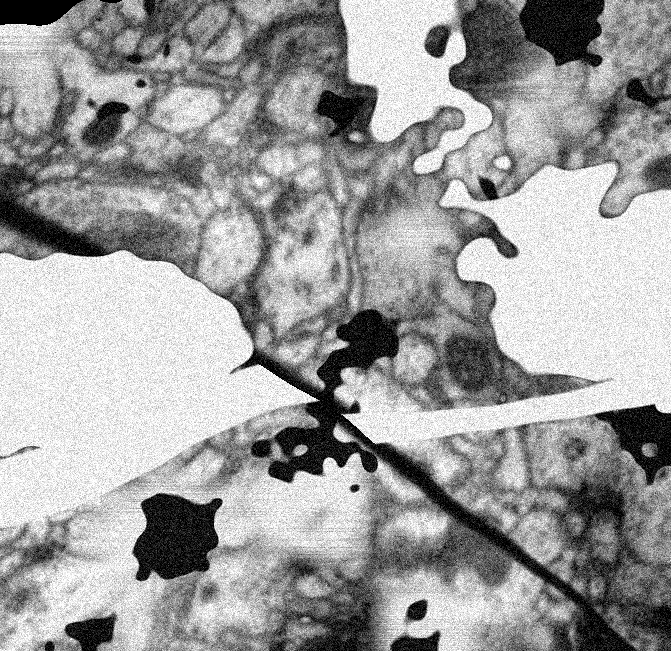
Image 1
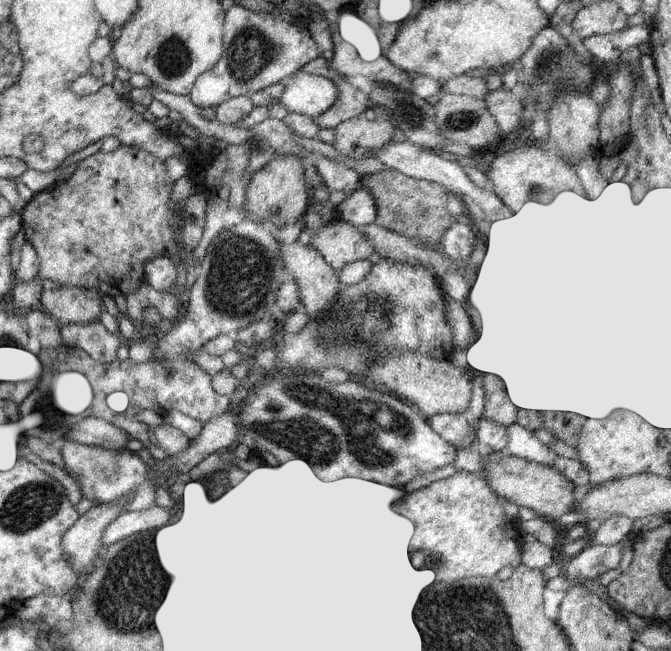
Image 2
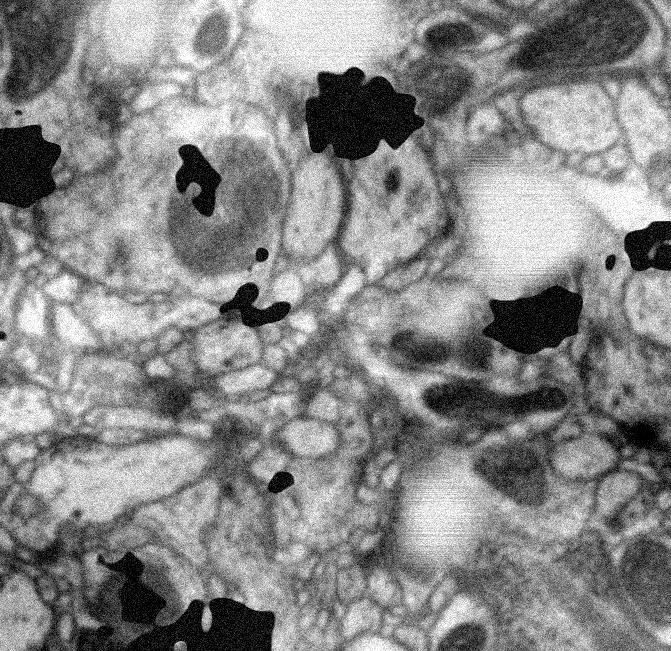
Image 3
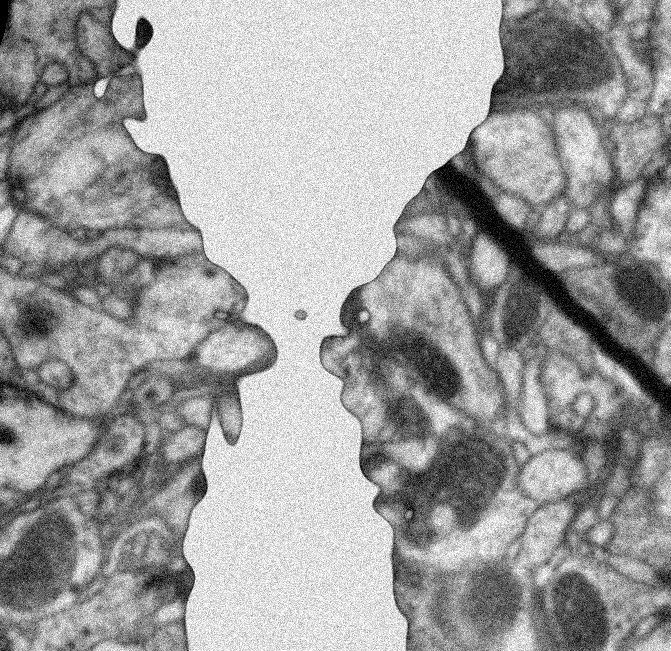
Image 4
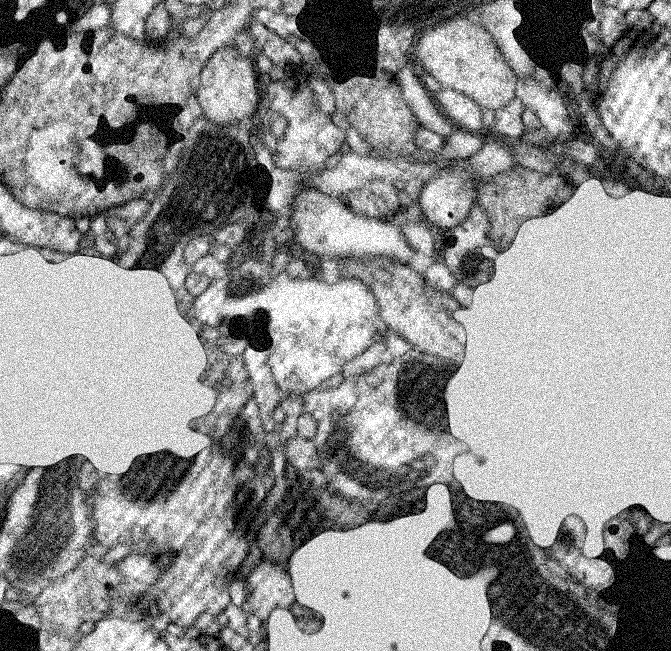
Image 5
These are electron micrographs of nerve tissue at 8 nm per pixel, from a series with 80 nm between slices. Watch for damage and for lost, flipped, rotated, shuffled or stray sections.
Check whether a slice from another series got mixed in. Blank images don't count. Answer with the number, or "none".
none

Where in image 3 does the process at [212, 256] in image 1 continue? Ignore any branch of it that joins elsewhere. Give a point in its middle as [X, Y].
[318, 199]

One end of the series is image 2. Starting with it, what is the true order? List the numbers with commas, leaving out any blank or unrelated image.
2, 5, 4, 1, 3

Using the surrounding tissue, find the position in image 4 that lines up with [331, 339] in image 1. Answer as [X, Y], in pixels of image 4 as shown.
[406, 220]

